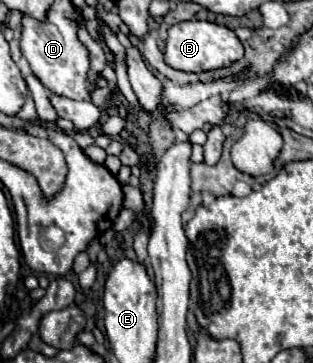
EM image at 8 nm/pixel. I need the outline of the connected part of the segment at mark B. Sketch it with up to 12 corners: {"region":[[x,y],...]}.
{"region":[[183,21],[163,55],[173,69],[201,73],[243,57],[227,27]]}

